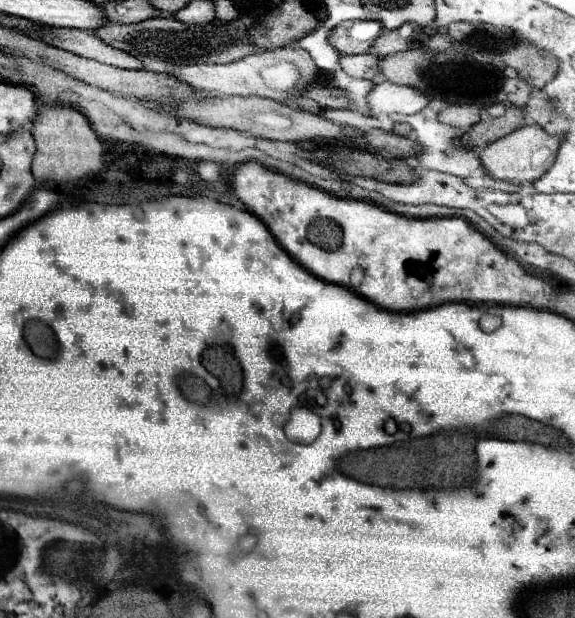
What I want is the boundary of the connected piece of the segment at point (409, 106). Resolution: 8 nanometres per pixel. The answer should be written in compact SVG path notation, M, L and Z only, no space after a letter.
M382 82L378 86L374 86L374 90L368 96L368 104L370 104L370 112L372 114L416 114L420 110L424 110L426 106L430 106L432 98L412 86L400 86L394 82Z

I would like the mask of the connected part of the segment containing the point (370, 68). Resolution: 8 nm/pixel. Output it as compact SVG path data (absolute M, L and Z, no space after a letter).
M358 54L358 56L340 58L340 66L346 74L350 74L354 78L366 78L366 80L380 78L378 64L380 64L380 58L374 54Z

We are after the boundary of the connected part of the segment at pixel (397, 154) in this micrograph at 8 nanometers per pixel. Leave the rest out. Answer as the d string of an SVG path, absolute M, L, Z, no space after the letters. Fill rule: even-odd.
M384 130L366 132L366 142L370 146L376 146L378 150L388 152L394 158L410 158L410 156L418 156L422 152L422 146L418 142L392 134L392 132L384 132Z

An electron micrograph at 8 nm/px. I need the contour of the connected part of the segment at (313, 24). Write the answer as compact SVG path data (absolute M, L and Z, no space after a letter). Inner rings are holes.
M282 4L268 18L264 18L256 28L252 28L252 40L258 48L272 50L294 44L302 36L314 32L320 20L302 6Z

